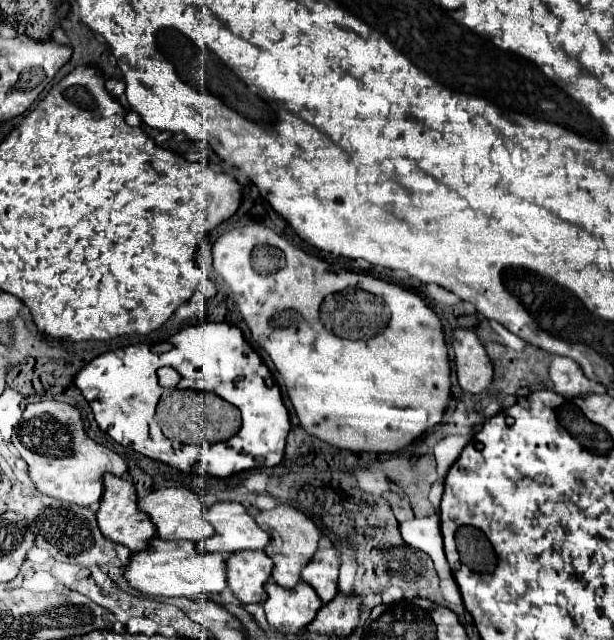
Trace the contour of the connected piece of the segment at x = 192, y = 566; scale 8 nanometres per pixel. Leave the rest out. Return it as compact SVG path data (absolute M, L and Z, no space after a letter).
M153 539L149 551L131 555L131 563L125 571L125 577L131 587L155 597L201 599L203 595L221 593L223 589L227 589L225 557L221 553L199 553L193 541Z

